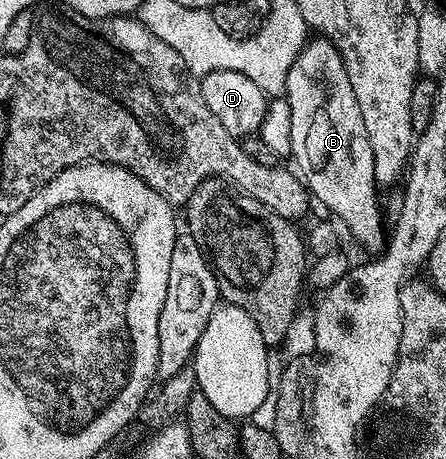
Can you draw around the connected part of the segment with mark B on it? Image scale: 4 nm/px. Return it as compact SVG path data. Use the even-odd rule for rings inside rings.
M308 38L297 61L293 61L289 69L285 98L289 101L289 113L293 117L290 158L295 159L294 170L307 184L308 192L314 198L316 195L336 215L334 218L340 224L343 222L347 226L348 233L365 250L375 251L371 253L382 252L385 246L385 231L383 235L383 211L379 208L381 191L375 181L373 149L369 146L365 121L361 121L361 109L357 106L357 97L353 97L353 85L349 85L341 53L328 39Z

